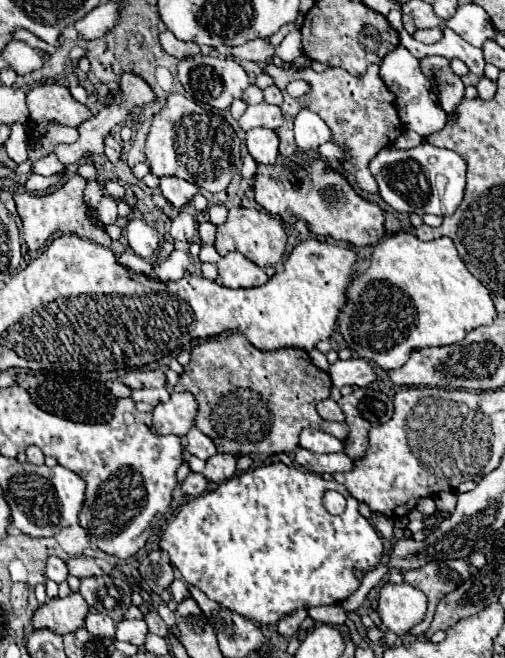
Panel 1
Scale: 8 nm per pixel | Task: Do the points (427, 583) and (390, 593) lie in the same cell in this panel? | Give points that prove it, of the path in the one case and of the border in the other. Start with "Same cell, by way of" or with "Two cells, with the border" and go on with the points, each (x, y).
Two cells, with the border (404, 581), (421, 590), (428, 600), (425, 617), (409, 630), (408, 635)

